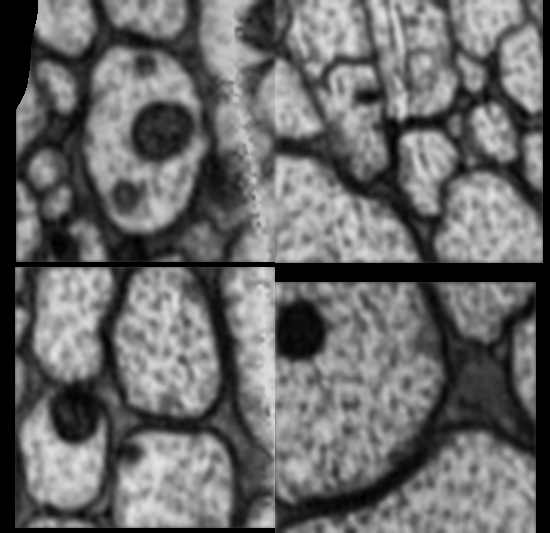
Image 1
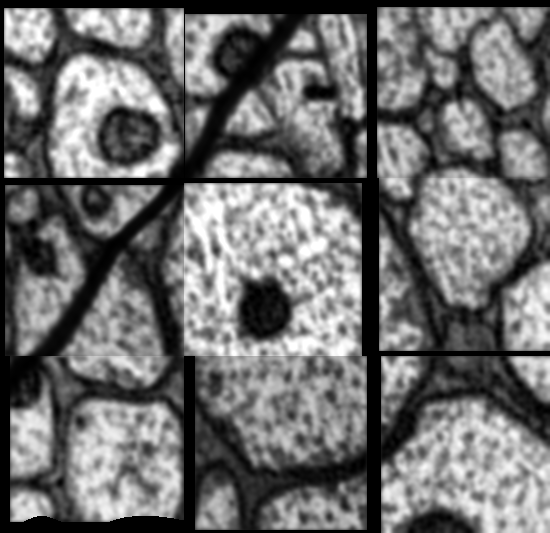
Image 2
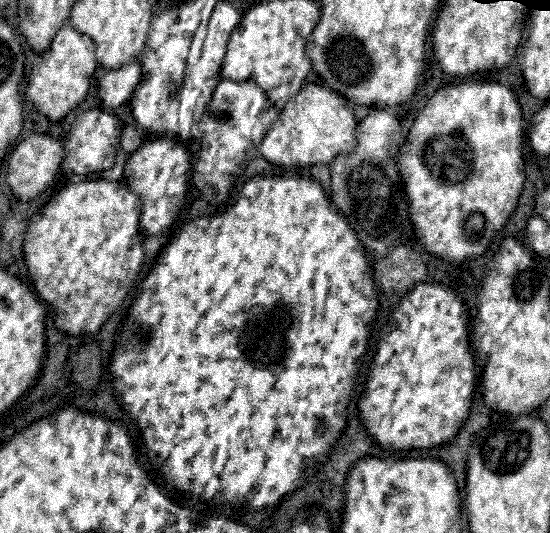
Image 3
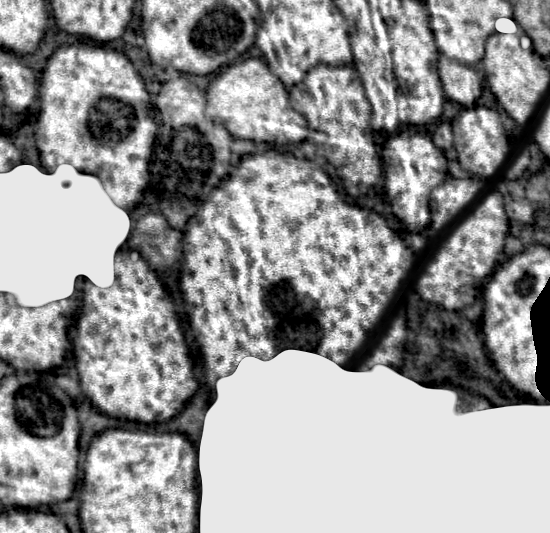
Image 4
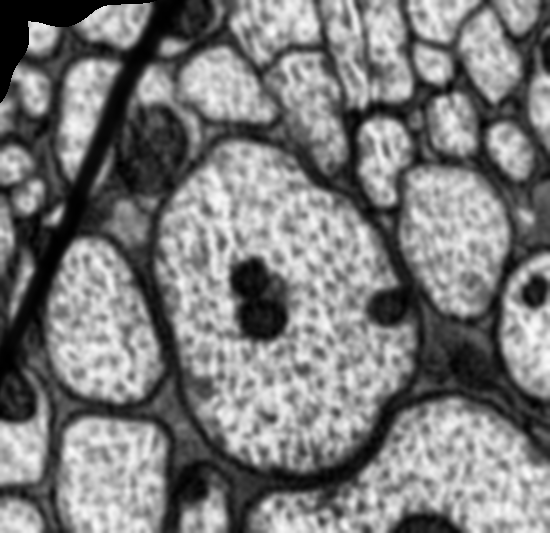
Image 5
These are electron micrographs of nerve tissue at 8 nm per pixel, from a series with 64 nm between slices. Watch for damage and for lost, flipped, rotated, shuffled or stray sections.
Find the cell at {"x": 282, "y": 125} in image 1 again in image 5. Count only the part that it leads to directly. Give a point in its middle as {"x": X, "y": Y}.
{"x": 219, "y": 83}

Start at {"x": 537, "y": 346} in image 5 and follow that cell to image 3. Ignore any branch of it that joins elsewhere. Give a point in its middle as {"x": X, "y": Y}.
{"x": 4, "y": 341}

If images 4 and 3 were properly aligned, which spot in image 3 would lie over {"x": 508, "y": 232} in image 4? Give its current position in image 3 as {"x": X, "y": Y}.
{"x": 24, "y": 252}

